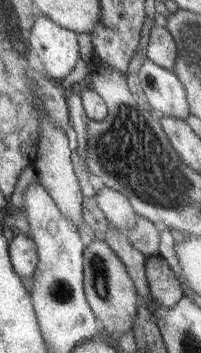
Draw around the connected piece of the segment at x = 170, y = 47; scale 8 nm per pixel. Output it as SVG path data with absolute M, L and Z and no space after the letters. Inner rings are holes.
M154 25L149 31L147 57L166 70L175 69L177 44L167 27Z

